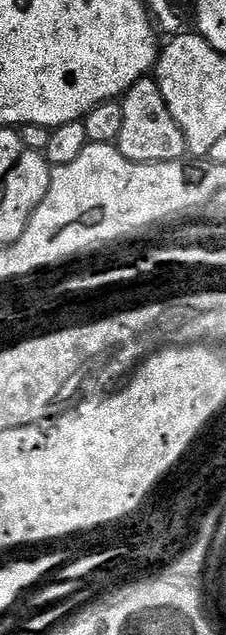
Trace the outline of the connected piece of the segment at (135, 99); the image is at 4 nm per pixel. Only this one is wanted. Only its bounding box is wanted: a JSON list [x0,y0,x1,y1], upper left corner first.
[117,78,188,162]

